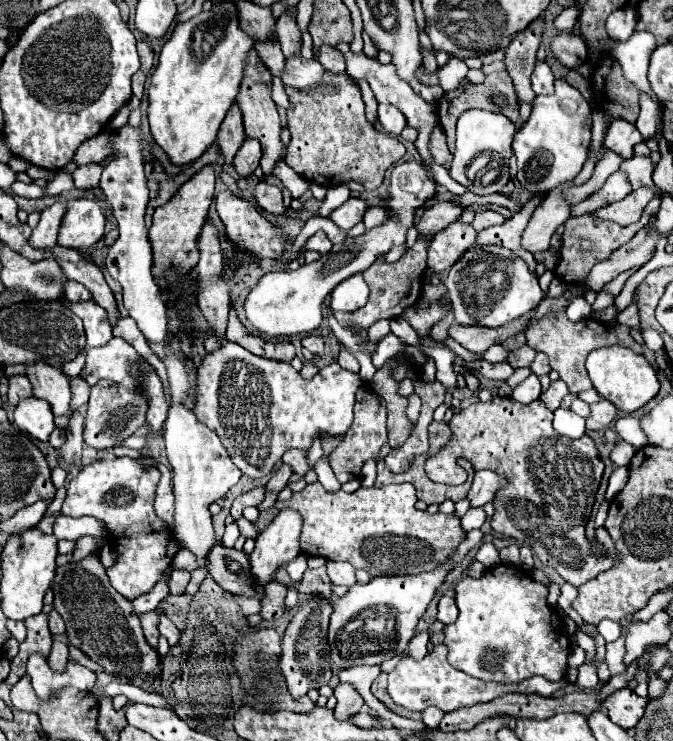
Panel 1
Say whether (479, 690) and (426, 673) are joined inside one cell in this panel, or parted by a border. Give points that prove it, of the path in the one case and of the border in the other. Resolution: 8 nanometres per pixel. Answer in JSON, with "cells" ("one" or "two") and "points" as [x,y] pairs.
{"cells":"one","points":[[440,686],[424,678]]}

